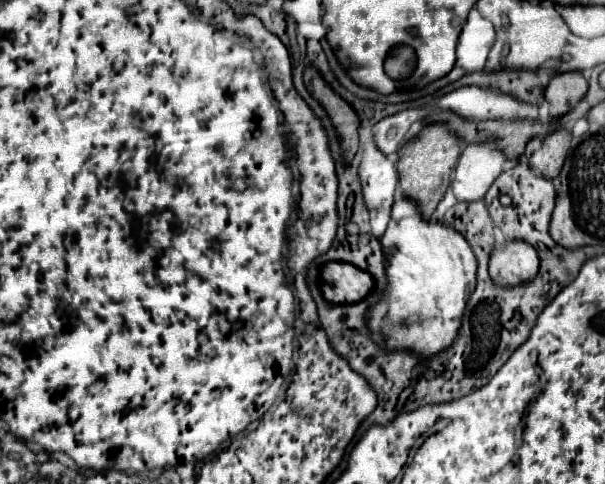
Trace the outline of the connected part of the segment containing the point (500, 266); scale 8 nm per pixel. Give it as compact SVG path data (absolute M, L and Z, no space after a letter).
M521 240L505 242L503 250L495 248L489 262L489 276L497 286L519 286L539 272L537 252Z

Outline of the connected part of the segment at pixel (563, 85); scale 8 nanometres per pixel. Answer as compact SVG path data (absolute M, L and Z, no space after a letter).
M565 72L553 76L545 90L545 100L551 104L549 116L561 118L567 114L567 110L573 110L575 104L581 102L583 94L587 94L587 80L581 72Z

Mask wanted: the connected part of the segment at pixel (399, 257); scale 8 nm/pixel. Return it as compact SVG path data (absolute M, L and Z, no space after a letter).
M401 198L393 204L391 222L381 236L381 248L387 258L387 302L389 302L389 330L385 338L387 350L411 350L413 354L419 354L423 358L431 358L431 354L439 354L439 350L447 350L451 342L455 340L455 334L459 332L463 310L467 304L467 298L475 290L475 276L477 276L477 260L467 244L467 240L455 232L453 228L443 226L441 222L427 222L419 214L413 200Z

